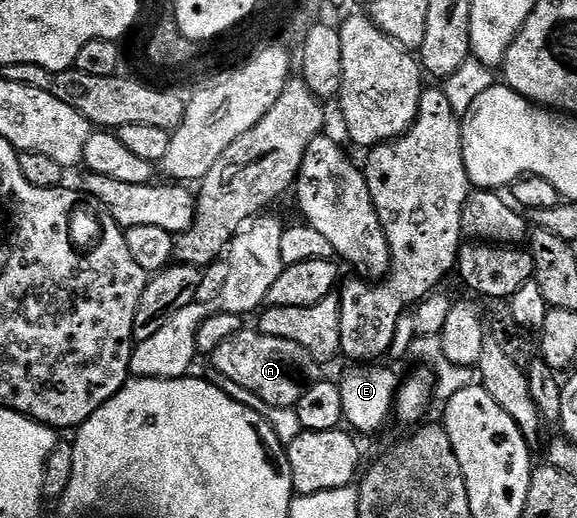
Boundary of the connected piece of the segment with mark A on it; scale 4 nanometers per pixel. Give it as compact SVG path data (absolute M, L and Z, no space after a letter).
M244 331L225 339L225 343L217 347L213 361L214 372L225 375L225 379L231 379L238 386L245 387L246 391L251 391L267 409L294 409L303 394L304 382L314 378L317 369L317 363L307 354L307 350L297 343L265 337L255 331Z

